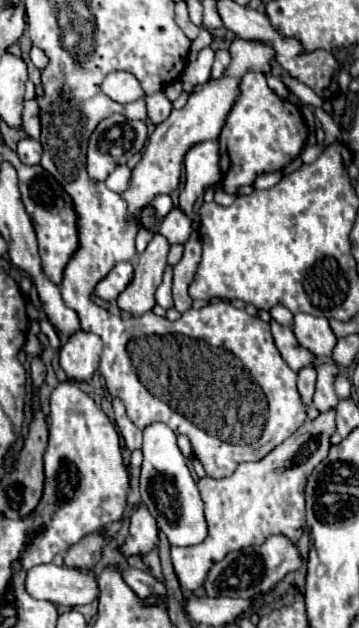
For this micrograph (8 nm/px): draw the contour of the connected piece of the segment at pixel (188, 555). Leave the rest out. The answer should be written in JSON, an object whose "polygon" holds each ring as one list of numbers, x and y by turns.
{"polygon":[[335,410,323,412,315,420,307,420,263,460,245,462,233,476,223,480,199,480,209,536,199,546,171,548,175,572,187,592,197,590,205,582,209,568,233,550,263,544,273,534,285,534,293,542,301,538,305,528,305,484,313,468,329,454,335,430]]}

